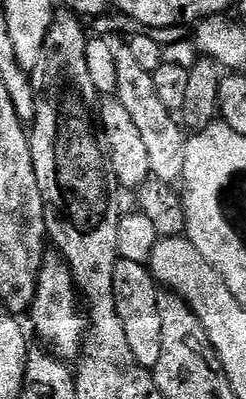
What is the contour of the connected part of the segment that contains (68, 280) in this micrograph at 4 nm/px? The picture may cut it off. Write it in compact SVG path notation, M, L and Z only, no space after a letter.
M46 254L45 264L41 267L37 296L31 308L32 315L38 333L50 343L46 344L54 355L73 361L82 354L87 340L87 315L79 298L79 288L73 271L60 254Z

